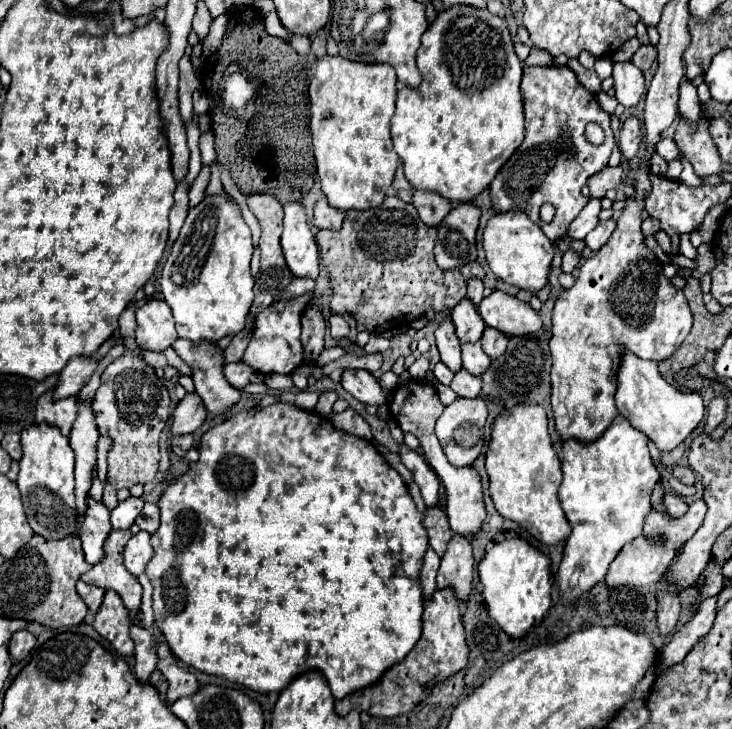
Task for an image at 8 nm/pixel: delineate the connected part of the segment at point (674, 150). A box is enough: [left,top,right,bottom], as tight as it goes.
[658,138,682,162]

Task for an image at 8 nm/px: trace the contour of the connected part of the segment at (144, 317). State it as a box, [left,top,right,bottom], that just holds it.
[136,300,178,352]

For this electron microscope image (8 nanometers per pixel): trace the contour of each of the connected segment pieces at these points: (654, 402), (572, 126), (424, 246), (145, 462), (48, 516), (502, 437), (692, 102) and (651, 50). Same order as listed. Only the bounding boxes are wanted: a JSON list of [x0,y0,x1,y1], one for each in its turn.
[[616,352,706,452],[492,66,614,242],[316,196,486,334],[92,350,170,490],[18,424,76,540],[486,404,570,544],[680,80,700,124],[632,44,658,70]]

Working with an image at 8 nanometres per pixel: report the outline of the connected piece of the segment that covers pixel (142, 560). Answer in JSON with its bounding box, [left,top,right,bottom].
[124,530,152,576]

